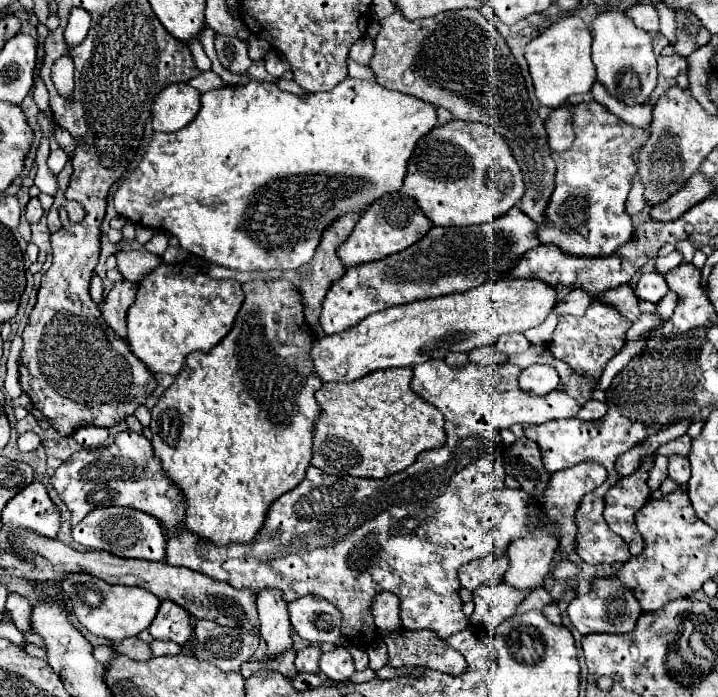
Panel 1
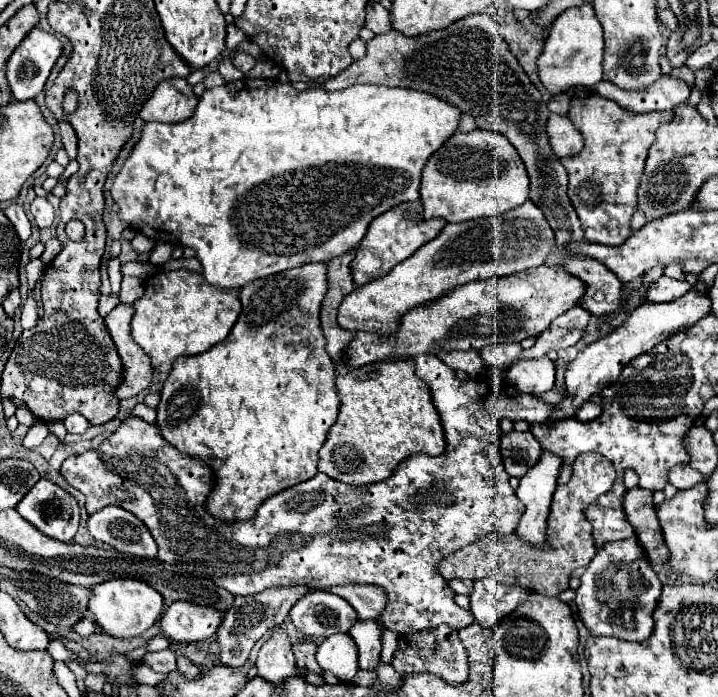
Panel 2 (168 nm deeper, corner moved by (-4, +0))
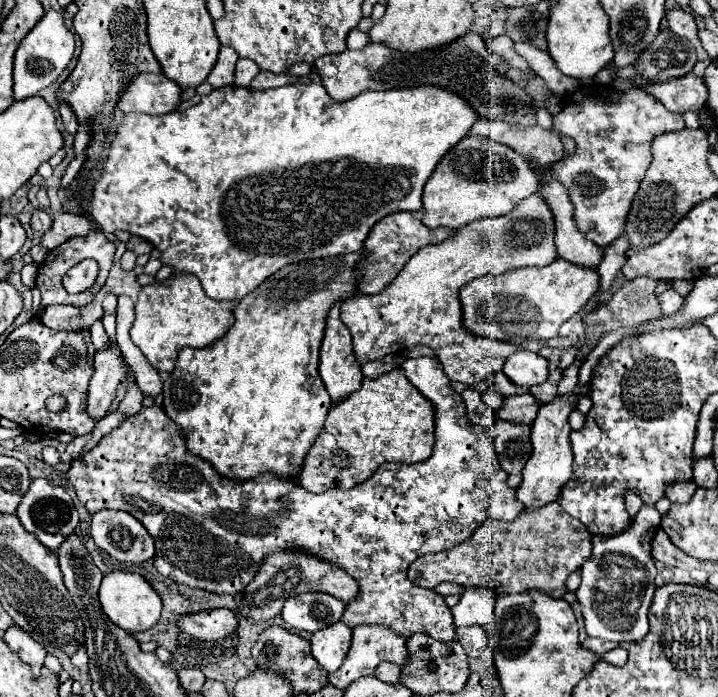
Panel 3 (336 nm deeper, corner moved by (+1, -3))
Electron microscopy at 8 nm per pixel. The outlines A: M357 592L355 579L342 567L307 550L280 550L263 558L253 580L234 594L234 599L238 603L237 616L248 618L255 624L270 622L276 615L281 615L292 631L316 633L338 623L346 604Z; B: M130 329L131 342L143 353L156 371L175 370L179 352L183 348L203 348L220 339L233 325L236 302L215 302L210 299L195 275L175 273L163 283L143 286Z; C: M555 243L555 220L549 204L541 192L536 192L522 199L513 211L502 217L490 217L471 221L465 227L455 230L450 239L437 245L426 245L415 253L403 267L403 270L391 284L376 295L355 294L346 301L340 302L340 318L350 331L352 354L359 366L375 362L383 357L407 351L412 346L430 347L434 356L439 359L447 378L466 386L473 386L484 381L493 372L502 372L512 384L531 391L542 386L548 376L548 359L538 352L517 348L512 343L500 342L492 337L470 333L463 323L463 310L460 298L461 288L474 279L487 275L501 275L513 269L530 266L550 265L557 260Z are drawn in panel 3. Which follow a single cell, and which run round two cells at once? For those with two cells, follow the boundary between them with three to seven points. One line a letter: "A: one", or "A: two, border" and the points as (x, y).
A: two, border (345, 604), (333, 594), (320, 590), (311, 590), (290, 596), (282, 604), (280, 614)
B: one
C: two, border (518, 348), (504, 361), (502, 371)

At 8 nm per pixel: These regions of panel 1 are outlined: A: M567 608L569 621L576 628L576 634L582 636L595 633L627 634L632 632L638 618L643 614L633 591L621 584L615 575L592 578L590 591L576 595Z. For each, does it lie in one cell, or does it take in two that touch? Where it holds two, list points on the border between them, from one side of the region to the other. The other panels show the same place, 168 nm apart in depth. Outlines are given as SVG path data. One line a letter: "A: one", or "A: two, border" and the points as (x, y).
A: one

